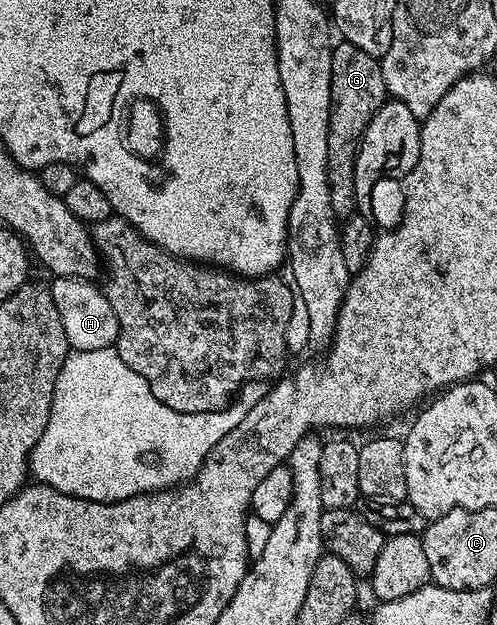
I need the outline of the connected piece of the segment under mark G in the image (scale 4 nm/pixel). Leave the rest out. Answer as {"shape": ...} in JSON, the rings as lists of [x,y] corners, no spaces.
{"shape":[[[340,40],[332,48],[333,79],[331,80],[331,110],[329,111],[329,199],[336,218],[346,219],[356,212],[355,207],[355,156],[359,140],[363,138],[369,119],[377,112],[389,94],[383,78],[380,58],[353,47],[353,43]]]}

